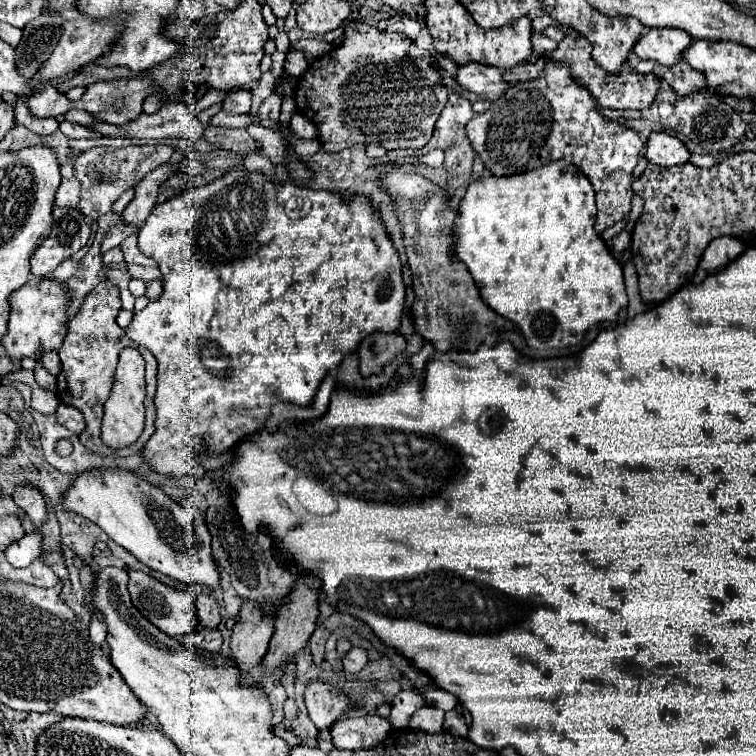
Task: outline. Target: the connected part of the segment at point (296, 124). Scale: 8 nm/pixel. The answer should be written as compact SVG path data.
M296 113L296 115L292 117L292 121L290 121L290 131L292 131L292 135L294 135L296 139L314 139L314 137L318 135L316 125L314 125L308 117L304 117L302 113Z

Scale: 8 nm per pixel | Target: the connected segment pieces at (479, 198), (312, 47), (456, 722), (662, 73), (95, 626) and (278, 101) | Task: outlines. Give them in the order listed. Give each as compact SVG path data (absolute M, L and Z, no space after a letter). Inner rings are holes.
M550 161L520 175L488 175L468 183L466 195L456 211L452 229L456 243L450 255L466 265L484 301L524 331L532 349L570 347L582 341L588 327L600 321L616 321L618 311L628 305L622 265L610 255L594 231L594 223L596 199L590 181L576 165Z
M300 39L300 41L292 43L288 51L302 51L302 53L310 53L314 57L320 57L320 55L328 53L330 49L332 49L332 45L326 43L326 41L320 41L320 39Z
M456 711L446 713L446 731L456 737L468 737L468 725L466 725L464 717L456 715Z
M684 59L678 61L672 67L662 67L662 65L656 65L654 61L640 61L636 65L636 71L640 71L640 73L654 73L656 77L666 79L672 85L672 89L682 96L706 87L704 75L694 71L694 69L690 69L690 65Z
M96 617L96 621L90 621L90 641L94 645L102 645L104 643L104 635L106 635L106 629L100 623L100 619Z
M272 93L268 99L264 99L264 103L260 105L258 113L262 119L270 119L270 121L278 121L280 117L280 105L282 105L282 97Z

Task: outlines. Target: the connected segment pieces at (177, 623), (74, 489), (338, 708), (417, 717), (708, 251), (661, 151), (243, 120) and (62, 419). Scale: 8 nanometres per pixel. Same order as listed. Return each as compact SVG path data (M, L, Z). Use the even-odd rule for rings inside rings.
M128 571L128 577L130 577L128 593L130 593L132 605L160 631L164 631L170 637L184 637L196 629L196 605L194 605L196 599L192 593L174 591L142 571Z
M84 471L66 491L62 505L94 521L114 543L122 545L150 569L180 583L198 583L210 589L220 585L220 571L212 555L212 537L200 511L196 509L192 515L188 509L170 501L158 487L148 485L130 471ZM154 521L158 521L158 527Z
M310 681L306 687L306 707L318 729L330 729L334 721L348 709L348 699L330 691L330 685Z
M418 709L410 723L410 727L424 729L428 733L442 731L442 725L444 725L444 711L440 709Z
M722 235L718 239L712 239L710 245L704 249L704 255L700 257L700 267L706 269L708 273L712 273L712 271L732 263L742 251L744 251L744 243L740 239Z
M658 131L648 137L646 159L650 163L662 165L662 167L674 167L674 165L688 163L690 151L678 137L670 135L666 131Z
M220 111L218 115L212 117L210 125L220 125L220 127L246 127L250 121L252 121L250 115L234 115L234 113Z
M60 403L56 410L57 421L67 429L79 434L84 430L85 423L82 414L74 407Z

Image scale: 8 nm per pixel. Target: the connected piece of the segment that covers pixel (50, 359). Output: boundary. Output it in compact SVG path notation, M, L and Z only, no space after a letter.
M56 351L52 353L44 353L42 357L42 367L50 373L50 375L58 375L60 373L60 357Z

